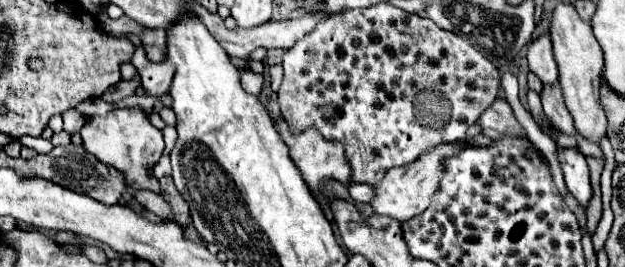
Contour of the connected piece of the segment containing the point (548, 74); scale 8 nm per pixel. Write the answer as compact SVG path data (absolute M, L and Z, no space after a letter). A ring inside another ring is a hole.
M543 33L541 37L537 37L527 51L527 61L529 61L529 69L543 81L543 83L557 83L559 73L557 73L557 63L553 59L553 51L551 51L551 37L549 33Z

